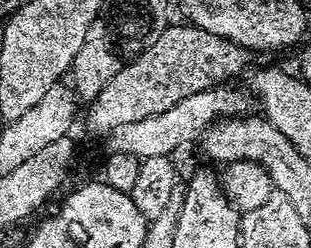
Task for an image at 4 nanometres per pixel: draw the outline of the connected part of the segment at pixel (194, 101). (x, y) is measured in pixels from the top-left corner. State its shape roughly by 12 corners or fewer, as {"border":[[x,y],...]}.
{"border":[[225,85],[180,100],[160,116],[108,135],[113,152],[174,150],[250,102]]}

